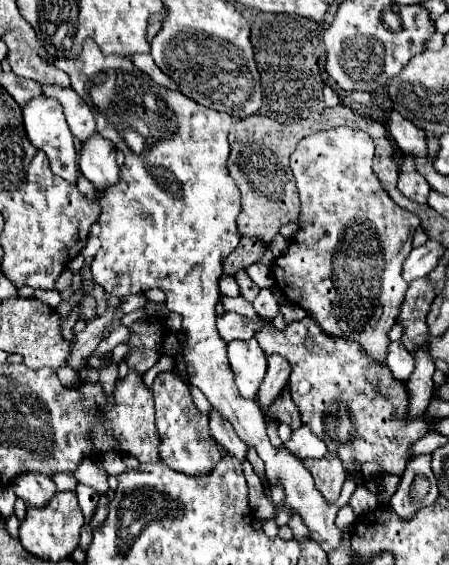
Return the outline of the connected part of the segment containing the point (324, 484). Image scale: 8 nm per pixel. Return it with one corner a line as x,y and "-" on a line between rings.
327,454
319,460
305,460
305,466
313,474
315,488
323,494
327,502
337,502
341,486
345,482
345,468
343,462
337,458
337,454

